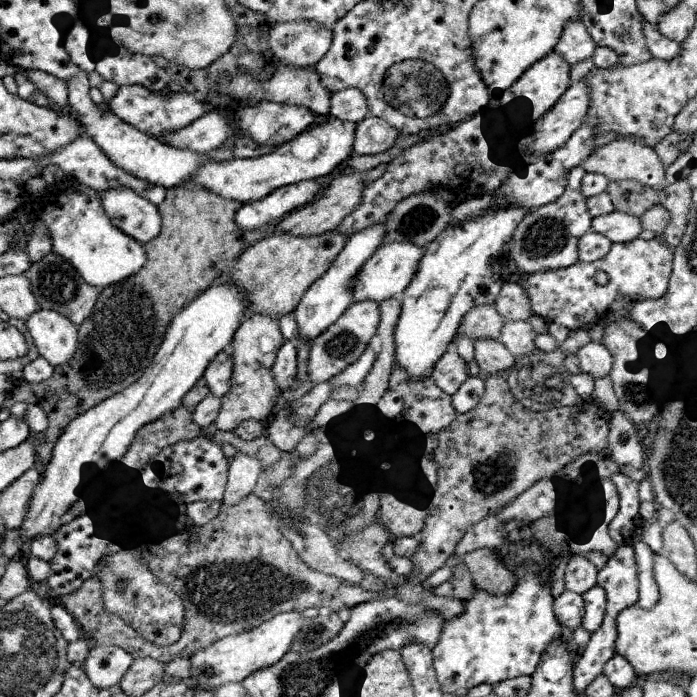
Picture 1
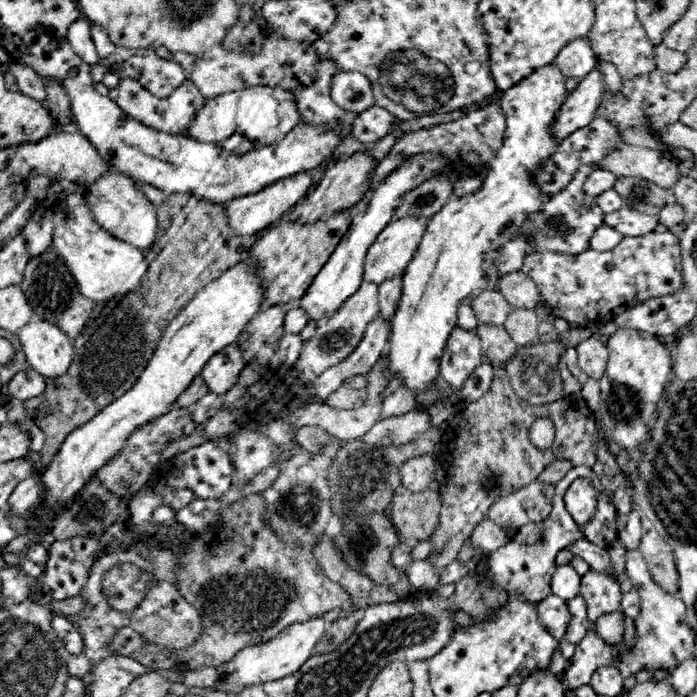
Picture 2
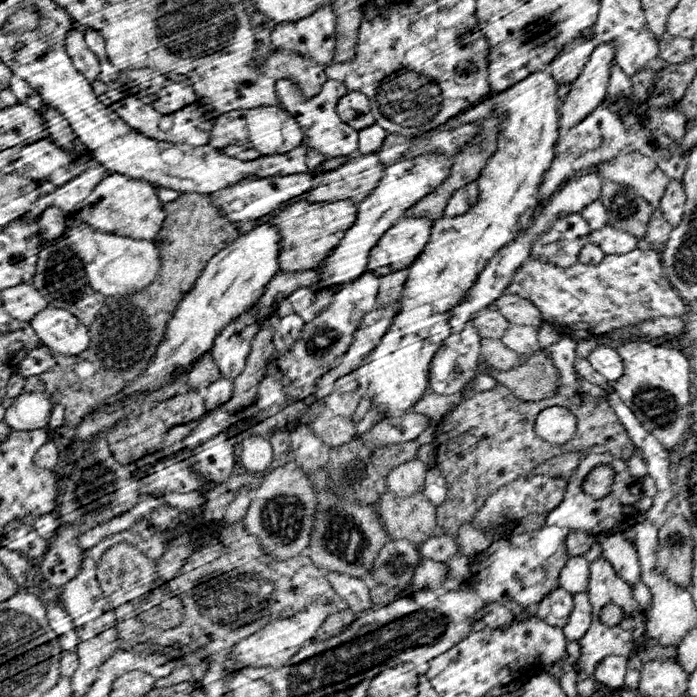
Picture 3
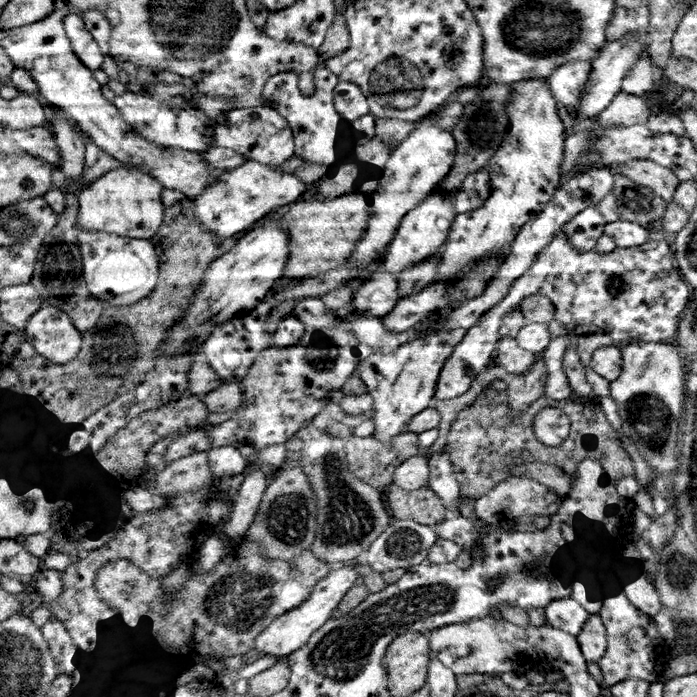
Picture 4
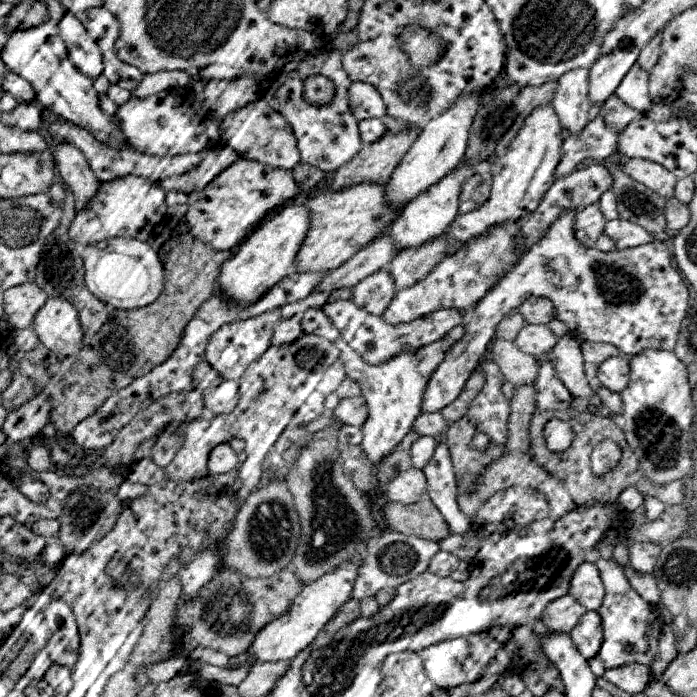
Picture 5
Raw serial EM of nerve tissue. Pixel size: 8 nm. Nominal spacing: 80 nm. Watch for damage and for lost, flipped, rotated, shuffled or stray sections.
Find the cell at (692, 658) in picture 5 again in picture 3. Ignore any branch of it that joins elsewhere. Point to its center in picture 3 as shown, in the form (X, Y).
(660, 681)

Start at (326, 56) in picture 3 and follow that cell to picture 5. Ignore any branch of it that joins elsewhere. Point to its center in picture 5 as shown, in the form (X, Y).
(324, 5)

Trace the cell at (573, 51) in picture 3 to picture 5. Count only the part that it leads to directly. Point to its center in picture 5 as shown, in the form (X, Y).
(571, 101)

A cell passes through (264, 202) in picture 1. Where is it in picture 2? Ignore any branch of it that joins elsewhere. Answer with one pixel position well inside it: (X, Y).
(246, 217)

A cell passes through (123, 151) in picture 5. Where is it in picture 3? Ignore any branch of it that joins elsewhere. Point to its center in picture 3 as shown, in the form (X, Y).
(68, 198)

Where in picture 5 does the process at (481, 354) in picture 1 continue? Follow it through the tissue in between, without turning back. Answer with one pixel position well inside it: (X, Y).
(519, 370)

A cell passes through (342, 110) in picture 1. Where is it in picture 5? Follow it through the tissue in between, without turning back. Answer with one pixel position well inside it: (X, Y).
(366, 102)

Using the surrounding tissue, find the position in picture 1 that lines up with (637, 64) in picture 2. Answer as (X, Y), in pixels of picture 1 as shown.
(638, 57)

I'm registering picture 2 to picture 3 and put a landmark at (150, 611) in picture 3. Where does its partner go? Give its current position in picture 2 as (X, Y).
(159, 621)

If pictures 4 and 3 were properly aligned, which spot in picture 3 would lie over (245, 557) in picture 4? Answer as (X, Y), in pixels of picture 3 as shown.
(236, 559)

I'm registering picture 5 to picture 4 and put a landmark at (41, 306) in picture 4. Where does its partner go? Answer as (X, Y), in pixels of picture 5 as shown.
(43, 304)

